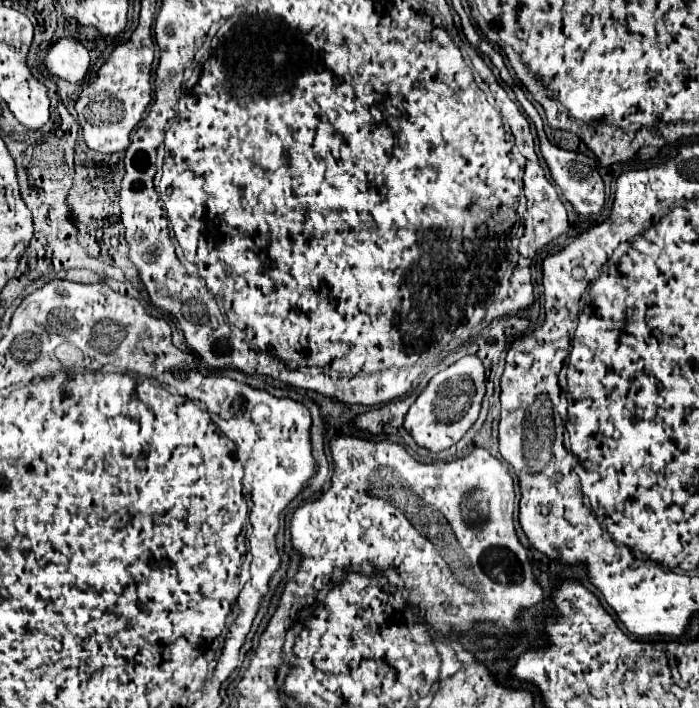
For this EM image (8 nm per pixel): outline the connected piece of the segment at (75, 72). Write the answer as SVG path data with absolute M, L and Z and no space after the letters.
M62 39L46 51L42 65L54 77L82 83L90 69L90 55L78 41Z

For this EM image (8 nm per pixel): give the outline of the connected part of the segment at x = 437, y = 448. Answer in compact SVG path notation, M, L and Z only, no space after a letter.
M464 357L430 379L428 387L418 395L414 405L408 409L404 419L404 429L418 447L428 449L430 453L440 453L456 445L474 425L480 413L480 403L484 393L486 387L484 387L482 361L478 357Z

